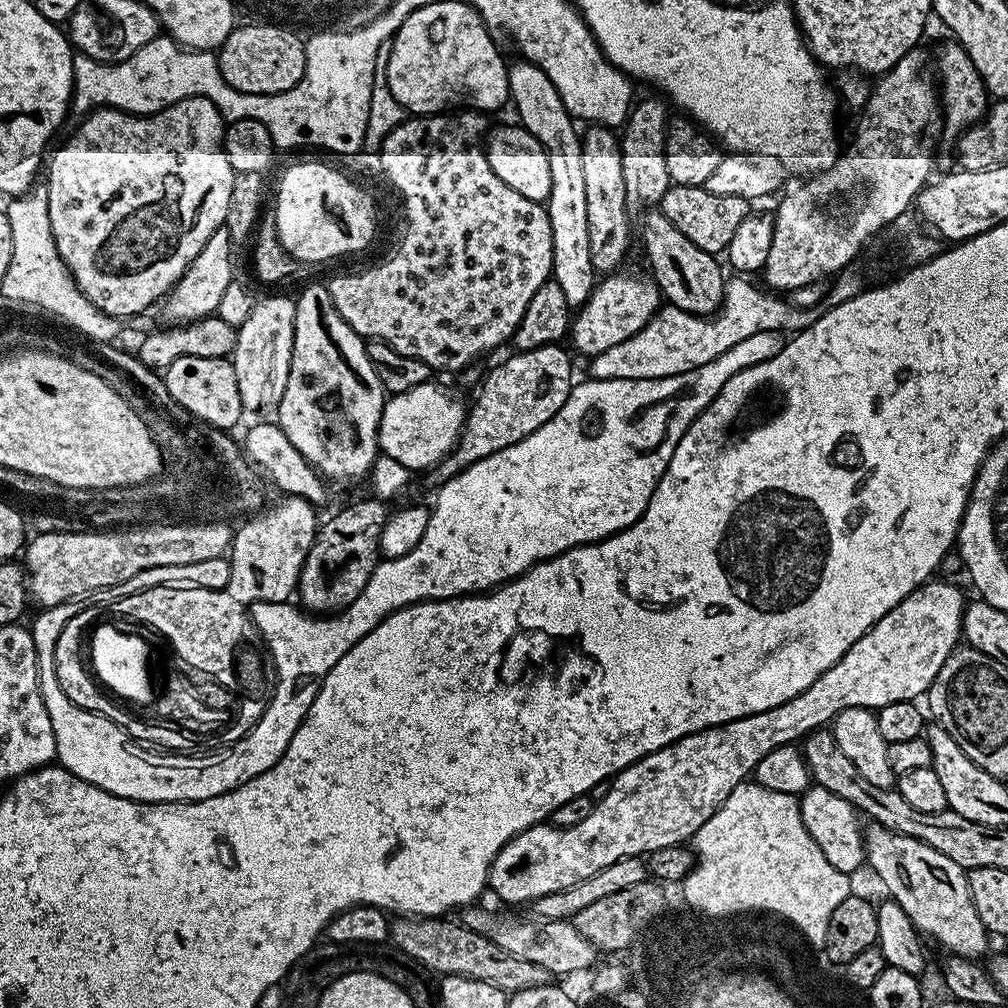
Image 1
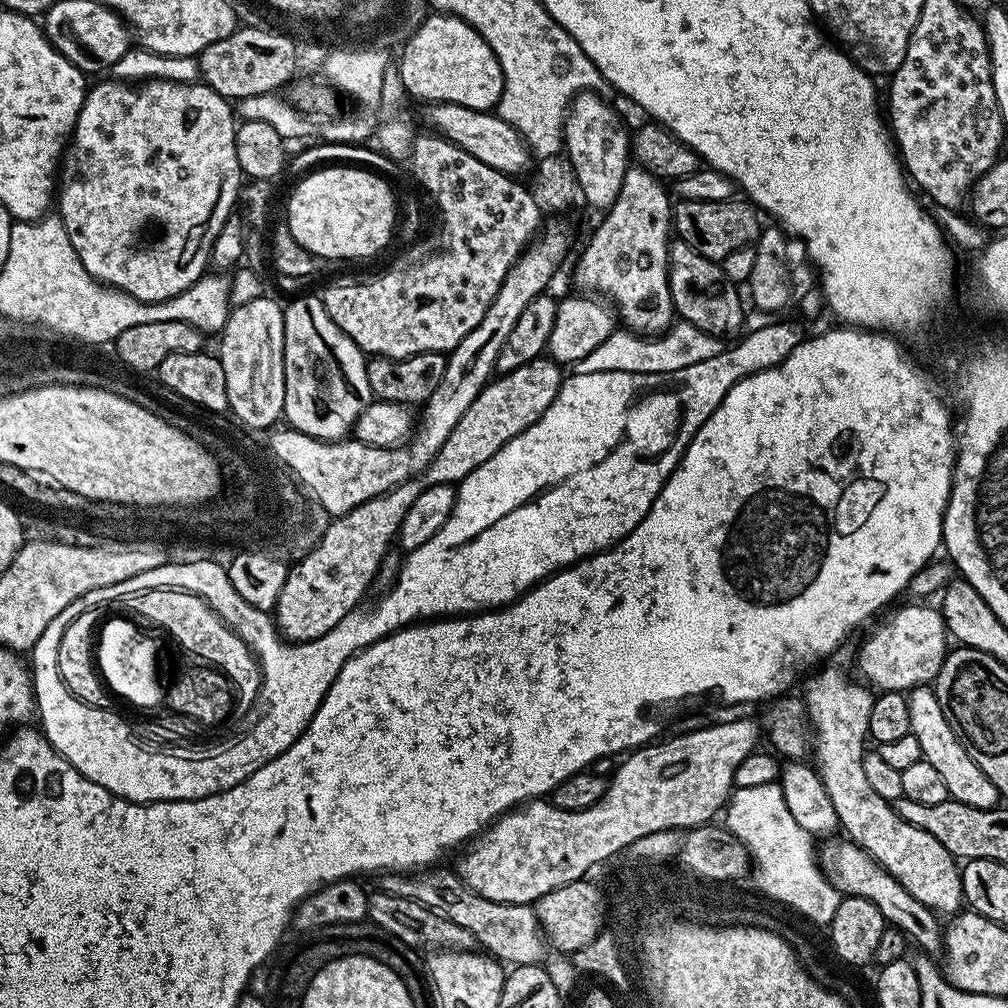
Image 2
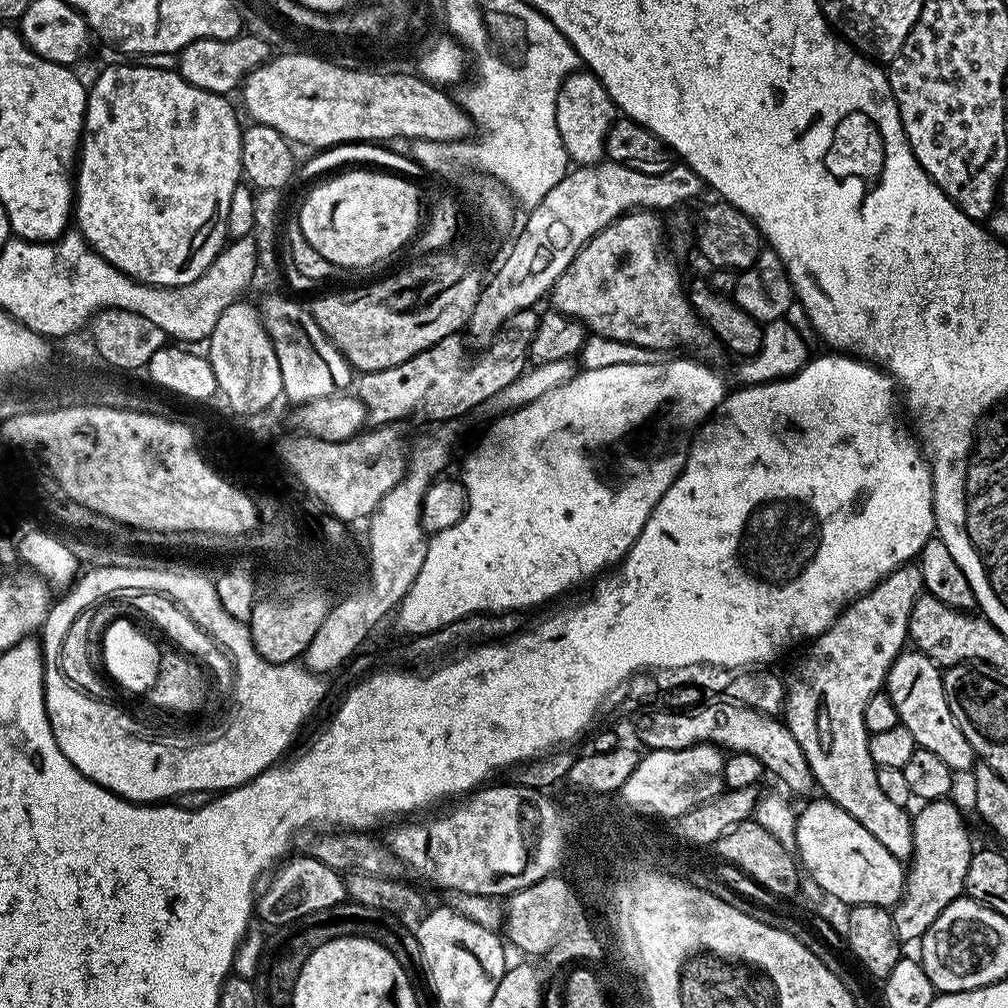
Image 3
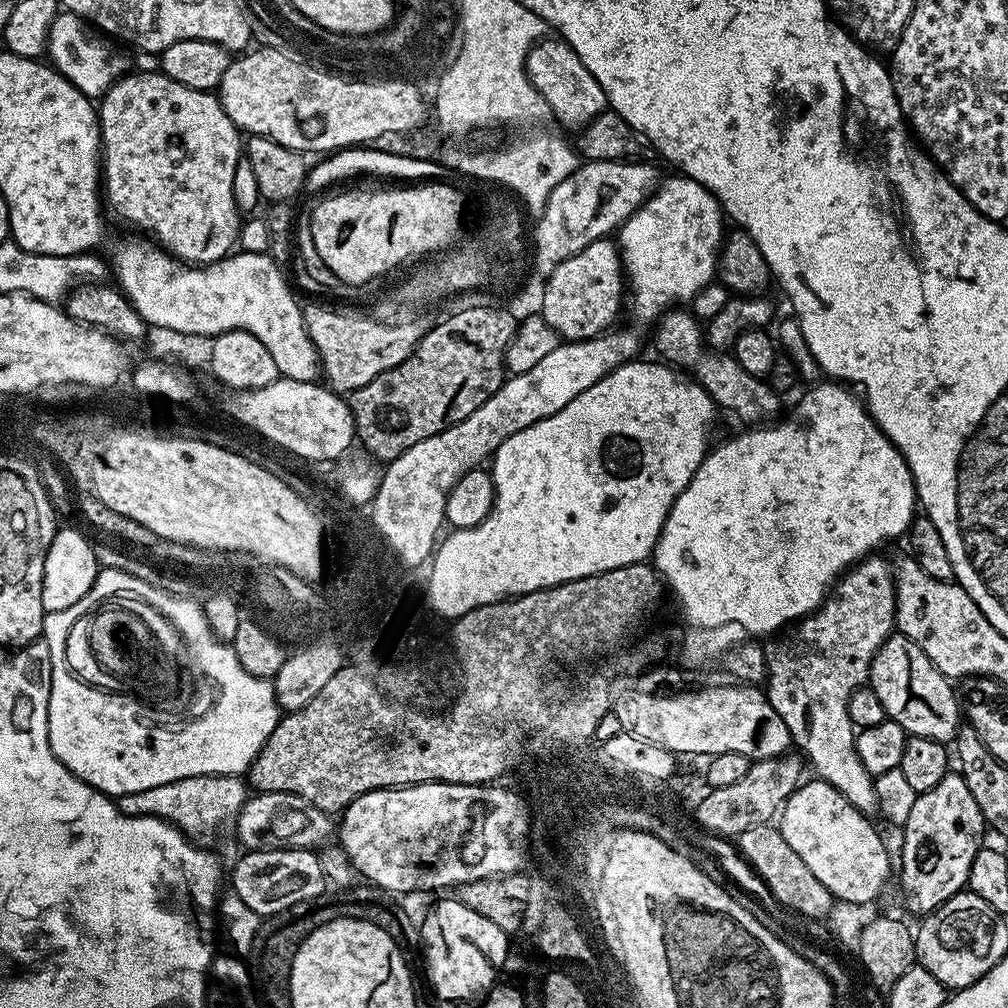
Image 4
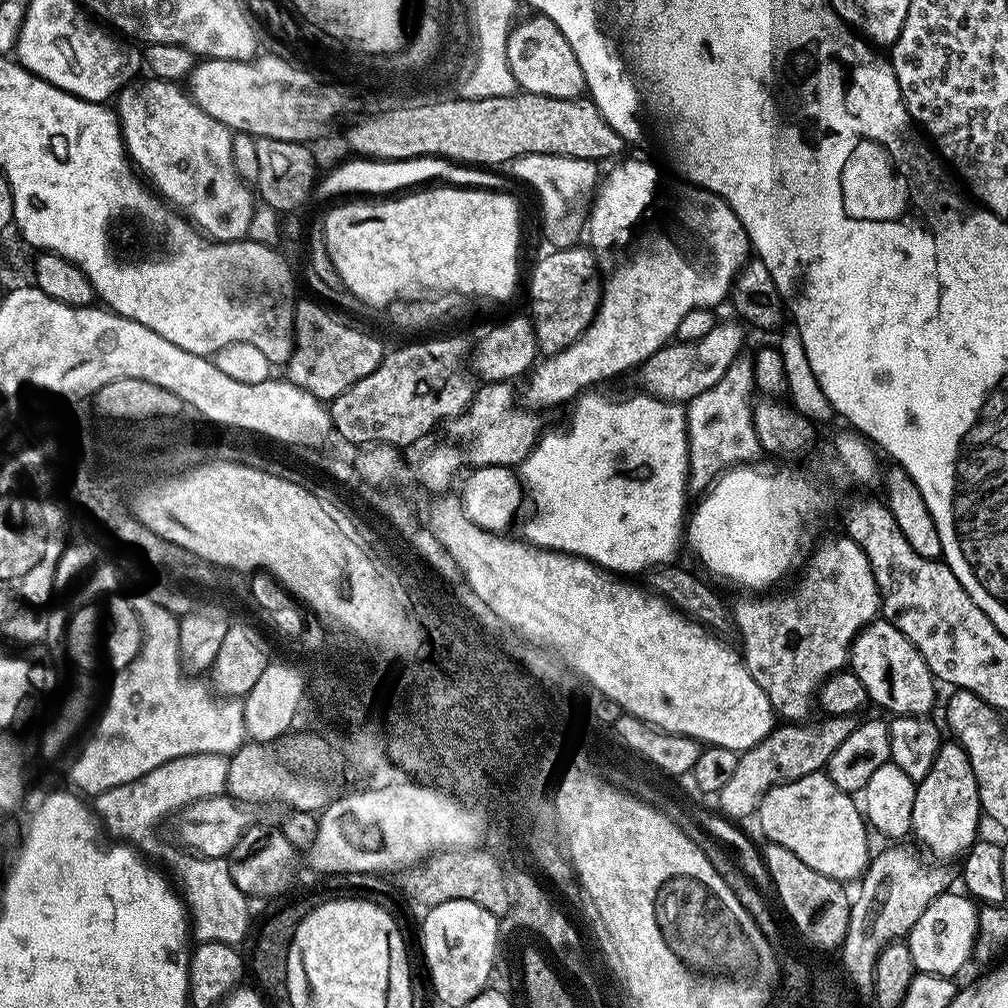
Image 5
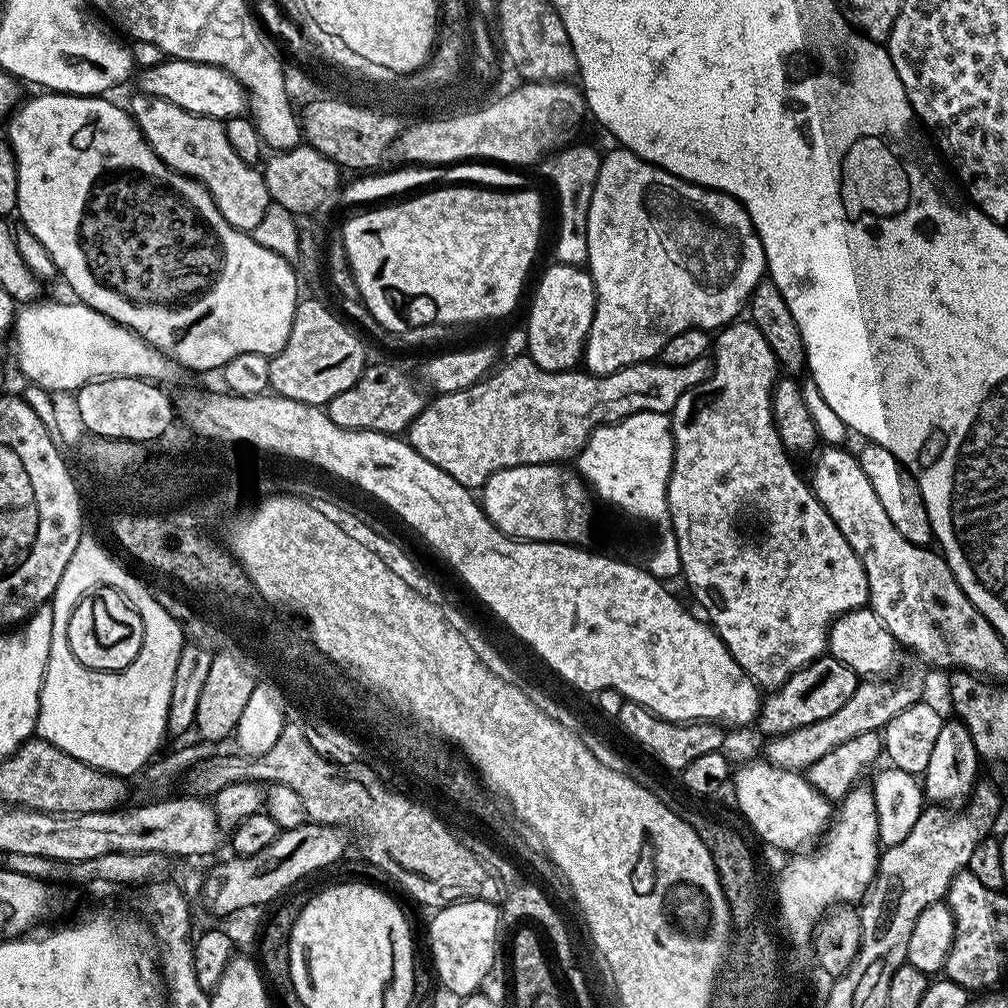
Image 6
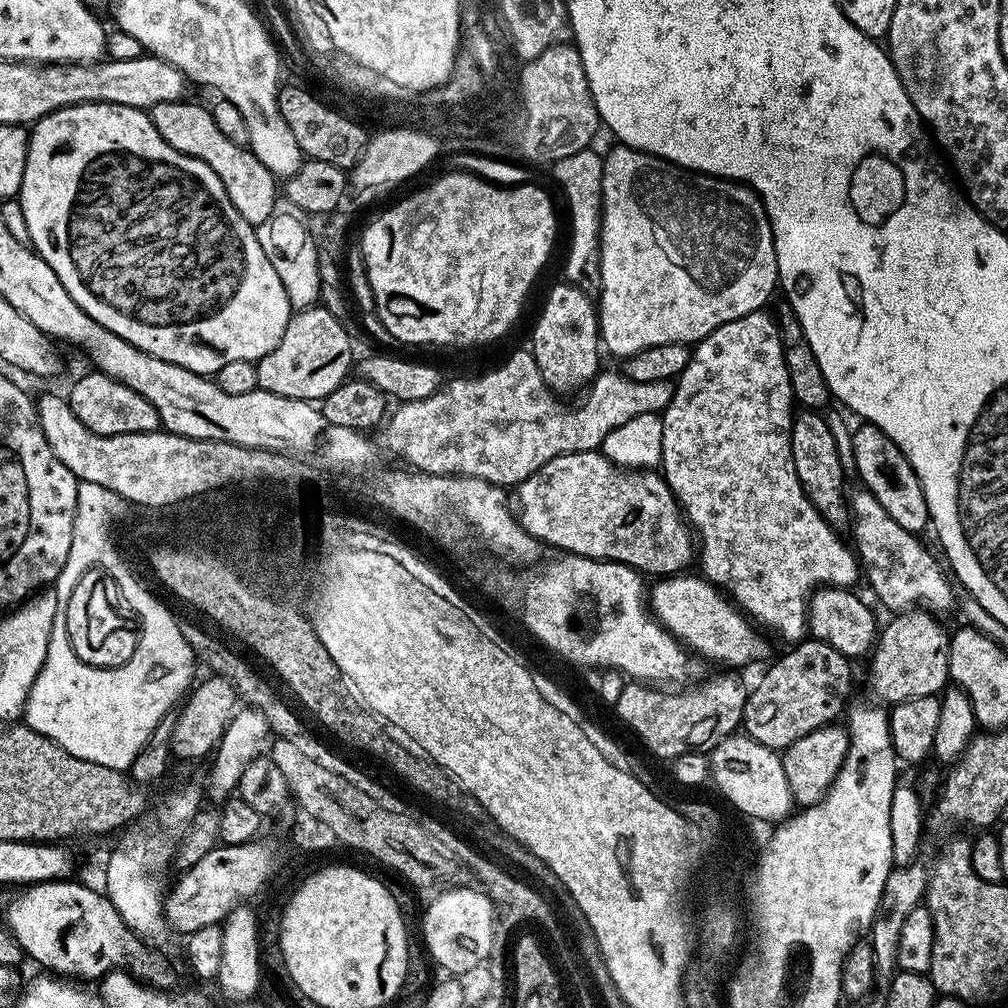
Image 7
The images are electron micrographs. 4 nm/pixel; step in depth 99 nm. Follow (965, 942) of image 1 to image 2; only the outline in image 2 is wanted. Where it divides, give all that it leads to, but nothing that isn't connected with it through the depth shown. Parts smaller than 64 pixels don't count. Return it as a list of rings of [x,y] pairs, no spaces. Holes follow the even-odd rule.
[[[823,668],[812,674],[817,676],[807,677],[808,689],[802,693],[802,699],[814,733],[814,764],[824,781],[826,794],[830,794],[830,802],[834,802],[842,832],[844,828],[843,835],[878,861],[911,896],[918,898],[918,902],[937,914],[959,913],[964,904],[964,891],[960,881],[961,865],[956,857],[938,842],[938,838],[903,820],[895,807],[874,794],[870,782],[866,782],[862,762],[873,693],[863,683],[847,684],[842,669]]]

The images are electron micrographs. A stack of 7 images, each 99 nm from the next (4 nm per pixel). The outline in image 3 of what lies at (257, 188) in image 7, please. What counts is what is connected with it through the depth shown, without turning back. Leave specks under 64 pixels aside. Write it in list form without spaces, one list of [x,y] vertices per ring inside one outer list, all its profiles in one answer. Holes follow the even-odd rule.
[[[152,63],[112,64],[100,72],[100,77],[87,89],[88,105],[84,111],[84,131],[78,149],[78,167],[74,172],[74,224],[84,241],[110,266],[142,284],[155,284],[157,288],[181,288],[192,284],[214,262],[229,239],[226,214],[230,214],[230,198],[236,185],[241,183],[242,123],[236,117],[227,95],[207,92],[190,86],[179,71],[171,68],[155,68]]]

